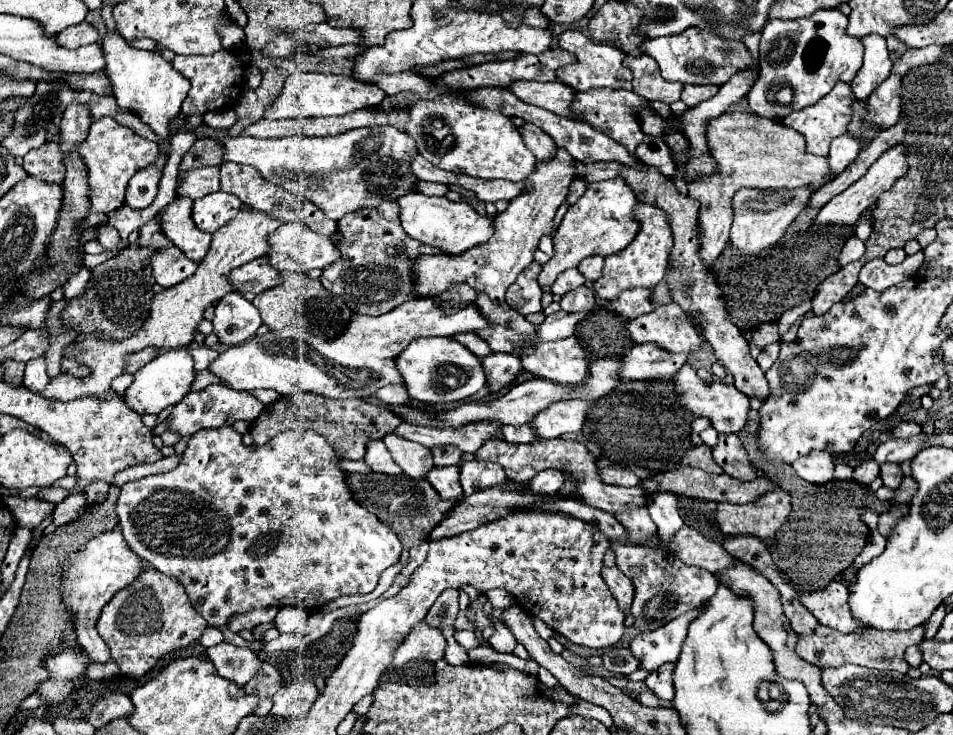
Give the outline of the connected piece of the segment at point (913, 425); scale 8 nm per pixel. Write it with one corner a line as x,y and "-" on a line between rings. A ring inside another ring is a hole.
905,420
905,422
901,422
901,424
897,424
893,430
891,430
891,434
895,436
895,438
911,438
911,436
917,436
917,434
921,434
921,424
917,424
917,422
913,422
913,420

